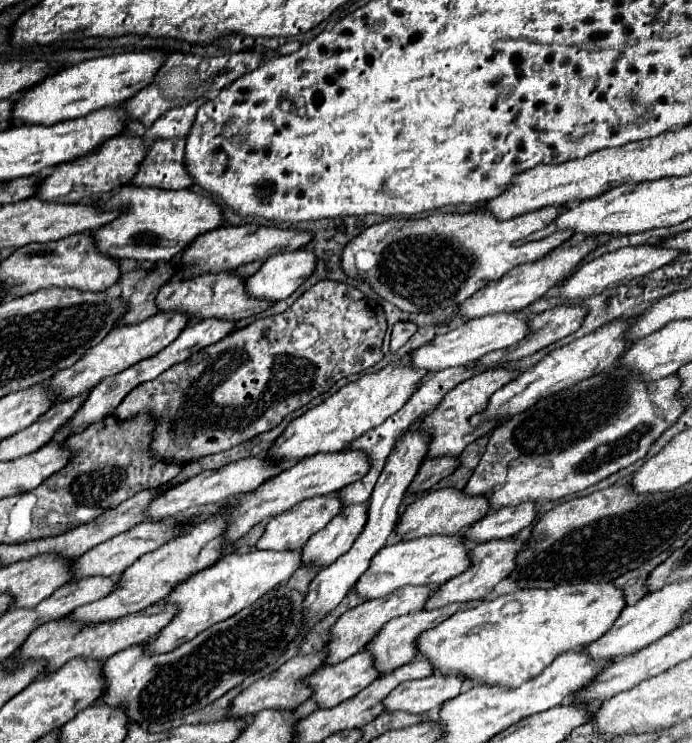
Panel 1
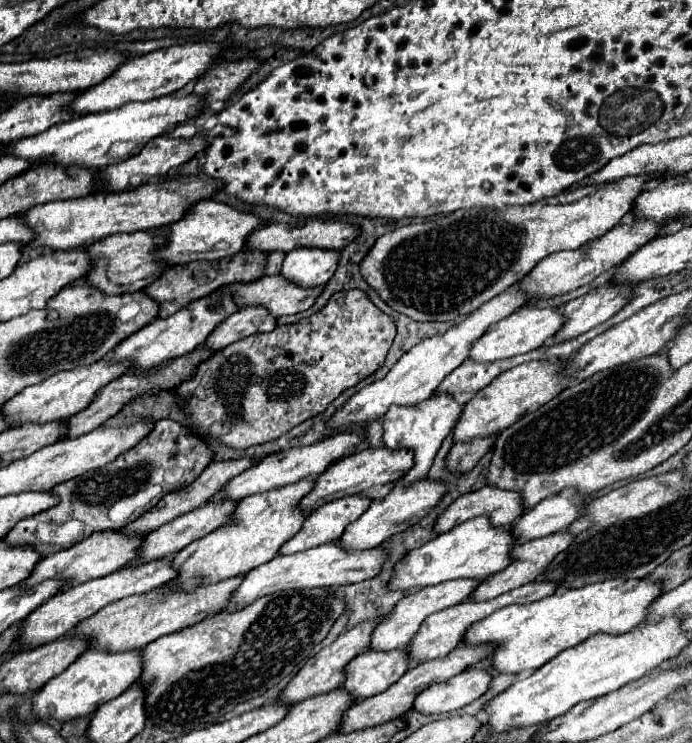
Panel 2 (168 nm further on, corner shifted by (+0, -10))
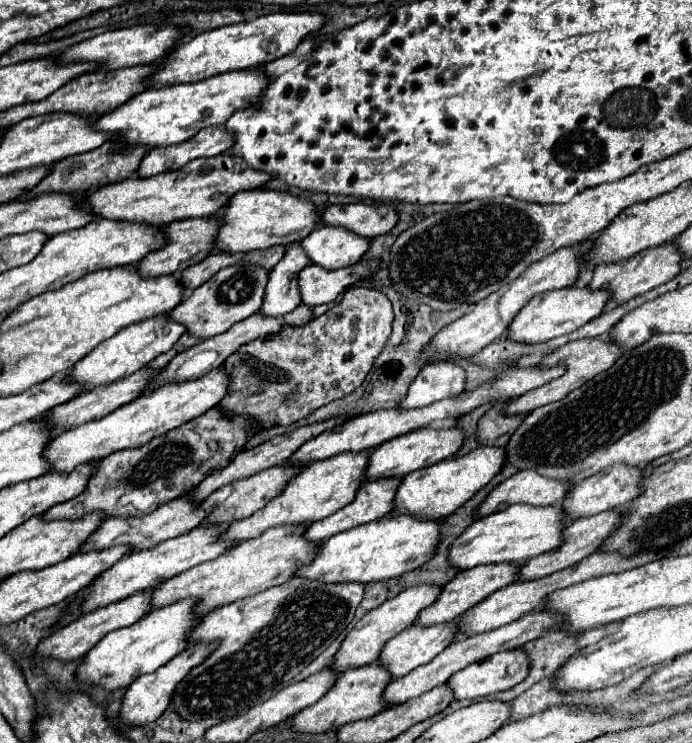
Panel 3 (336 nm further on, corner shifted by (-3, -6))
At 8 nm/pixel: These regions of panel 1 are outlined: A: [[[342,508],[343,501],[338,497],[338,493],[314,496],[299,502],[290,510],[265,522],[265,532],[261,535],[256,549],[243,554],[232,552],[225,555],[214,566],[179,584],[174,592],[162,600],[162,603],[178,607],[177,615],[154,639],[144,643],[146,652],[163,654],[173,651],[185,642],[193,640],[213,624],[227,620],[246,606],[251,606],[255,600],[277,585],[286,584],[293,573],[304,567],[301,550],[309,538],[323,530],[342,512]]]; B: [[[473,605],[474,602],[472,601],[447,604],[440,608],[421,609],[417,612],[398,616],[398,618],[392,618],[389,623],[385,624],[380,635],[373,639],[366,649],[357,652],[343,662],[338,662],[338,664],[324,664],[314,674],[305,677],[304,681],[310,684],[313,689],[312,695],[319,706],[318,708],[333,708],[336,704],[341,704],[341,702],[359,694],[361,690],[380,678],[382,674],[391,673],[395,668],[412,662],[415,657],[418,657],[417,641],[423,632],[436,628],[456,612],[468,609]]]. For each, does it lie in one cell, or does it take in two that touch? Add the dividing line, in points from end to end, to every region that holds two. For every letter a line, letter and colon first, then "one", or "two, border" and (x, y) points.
A: two, border (256, 549), (278, 550), (300, 550)
B: two, border (366, 648), (372, 656), (376, 669), (381, 674)

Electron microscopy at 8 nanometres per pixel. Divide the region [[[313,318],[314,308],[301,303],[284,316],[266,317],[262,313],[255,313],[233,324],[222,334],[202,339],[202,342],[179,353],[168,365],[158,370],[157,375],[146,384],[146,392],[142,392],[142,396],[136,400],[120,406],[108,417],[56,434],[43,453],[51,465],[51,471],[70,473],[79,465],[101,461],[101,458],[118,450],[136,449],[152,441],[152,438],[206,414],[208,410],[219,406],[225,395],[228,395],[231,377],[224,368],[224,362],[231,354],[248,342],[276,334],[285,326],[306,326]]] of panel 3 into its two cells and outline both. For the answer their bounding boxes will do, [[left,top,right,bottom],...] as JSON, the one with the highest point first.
[[146,303,314,392],[44,365,231,473]]

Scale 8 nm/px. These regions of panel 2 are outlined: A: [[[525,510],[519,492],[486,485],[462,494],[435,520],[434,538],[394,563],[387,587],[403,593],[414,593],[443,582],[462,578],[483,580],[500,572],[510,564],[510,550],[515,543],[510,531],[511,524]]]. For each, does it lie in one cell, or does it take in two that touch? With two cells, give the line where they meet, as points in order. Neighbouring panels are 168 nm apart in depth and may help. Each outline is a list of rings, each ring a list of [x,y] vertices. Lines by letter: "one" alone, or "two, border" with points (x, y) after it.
A: two, border (509, 529), (503, 526), (495, 526), (484, 516), (479, 515), (471, 517), (435, 536)

